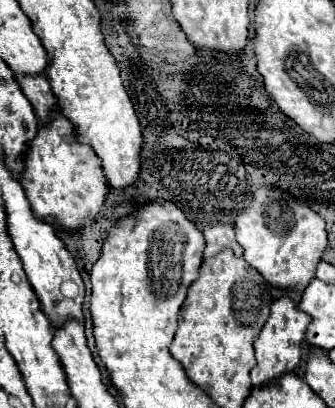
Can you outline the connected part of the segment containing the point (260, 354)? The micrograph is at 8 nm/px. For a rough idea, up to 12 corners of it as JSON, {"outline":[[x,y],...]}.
{"outline":[[283,297],[255,341],[261,387],[301,363],[309,317]]}

